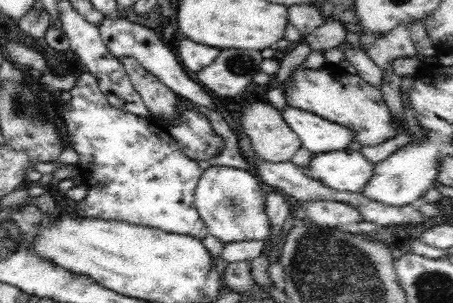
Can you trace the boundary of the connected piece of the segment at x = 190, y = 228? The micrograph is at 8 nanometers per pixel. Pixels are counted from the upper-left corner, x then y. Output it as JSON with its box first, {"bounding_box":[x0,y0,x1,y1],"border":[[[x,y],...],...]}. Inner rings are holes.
{"bounding_box":[60,72,210,241],"border":[[[82,72],[76,77],[68,92],[71,98],[62,102],[60,117],[66,124],[67,147],[78,154],[77,166],[88,187],[85,197],[75,202],[72,216],[162,229],[167,233],[194,237],[202,241],[210,235],[210,230],[193,204],[195,187],[203,170],[196,160],[190,159],[181,150],[180,144],[166,128],[150,117],[134,115],[110,105],[102,96],[96,78],[90,72]]]}

